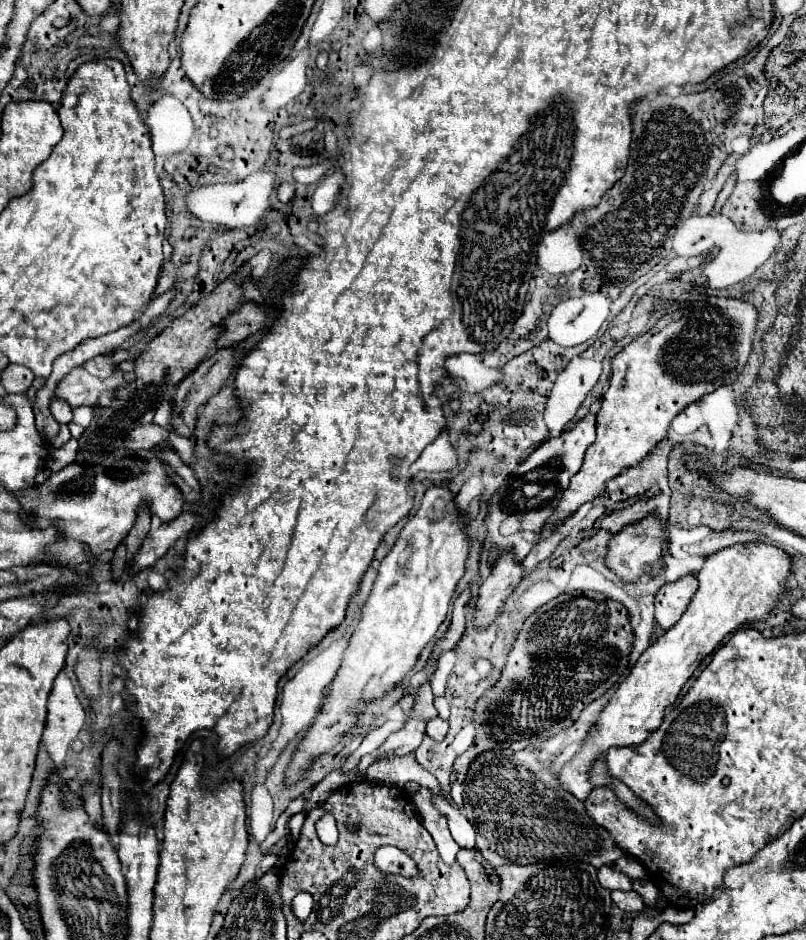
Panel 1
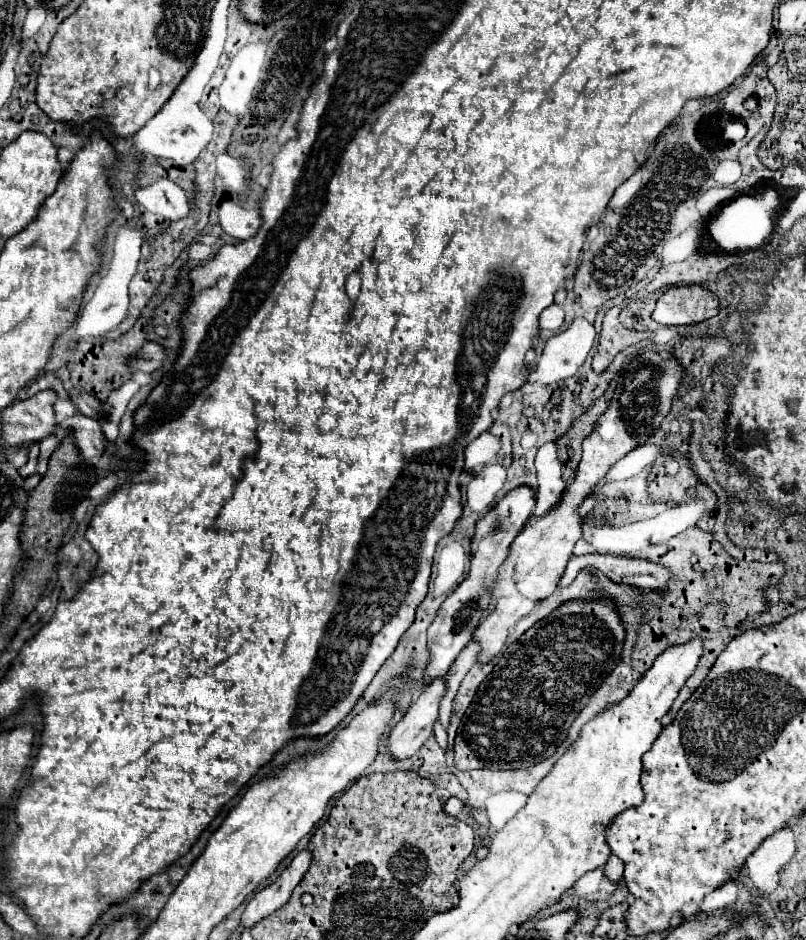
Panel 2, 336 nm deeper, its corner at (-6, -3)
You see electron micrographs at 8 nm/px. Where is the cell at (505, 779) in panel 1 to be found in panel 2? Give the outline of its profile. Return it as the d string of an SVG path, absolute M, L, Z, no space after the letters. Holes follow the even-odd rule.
M611 856L609 862L607 862L605 868L603 868L603 874L605 874L613 884L617 884L617 882L623 878L623 862L619 862L617 856Z

